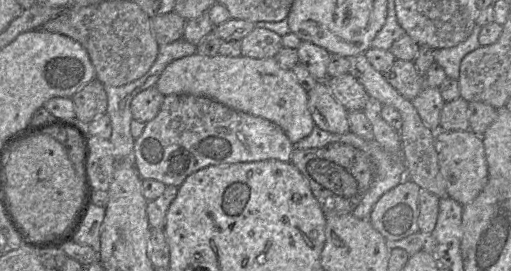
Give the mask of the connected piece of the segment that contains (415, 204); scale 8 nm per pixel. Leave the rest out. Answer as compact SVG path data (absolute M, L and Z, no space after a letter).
M405 179L375 204L369 221L386 241L398 241L419 231L420 189L415 182Z

